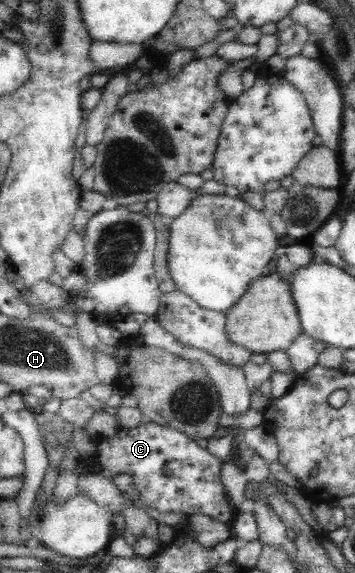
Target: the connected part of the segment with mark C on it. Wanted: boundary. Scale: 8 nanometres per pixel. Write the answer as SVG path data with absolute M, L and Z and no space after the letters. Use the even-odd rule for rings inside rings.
M145 422L136 428L121 427L114 436L94 439L98 442L97 451L90 457L79 458L76 467L79 475L95 473L112 480L114 474L130 474L141 500L150 508L160 512L182 510L187 516L202 513L224 523L234 518L233 504L220 481L220 465L223 462L208 448L200 448L197 441L183 432ZM164 468L170 468L171 477L162 474Z

